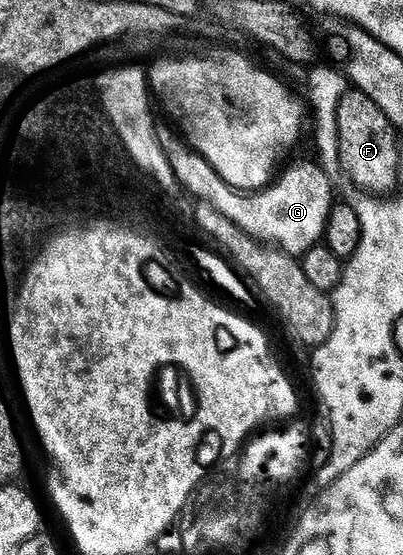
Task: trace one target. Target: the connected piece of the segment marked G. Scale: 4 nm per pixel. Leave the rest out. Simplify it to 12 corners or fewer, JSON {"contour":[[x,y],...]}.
{"contour":[[160,126],[161,147],[192,200],[245,233],[304,257],[324,242],[335,187],[295,163],[244,194]]}

